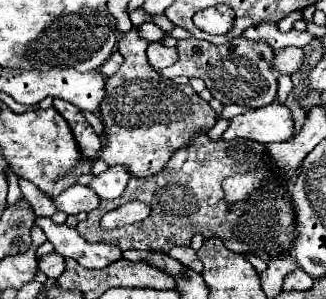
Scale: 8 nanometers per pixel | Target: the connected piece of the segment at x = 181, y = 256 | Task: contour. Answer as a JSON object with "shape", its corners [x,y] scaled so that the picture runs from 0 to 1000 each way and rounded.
{"shape":[[[531,826],[531,833],[518,839],[518,853],[525,853],[531,866],[543,866],[549,880],[567,880],[574,893],[586,893],[586,900],[604,906],[604,913],[623,906],[623,880],[610,873],[610,860],[604,860],[604,846],[598,846],[592,826]]]}

